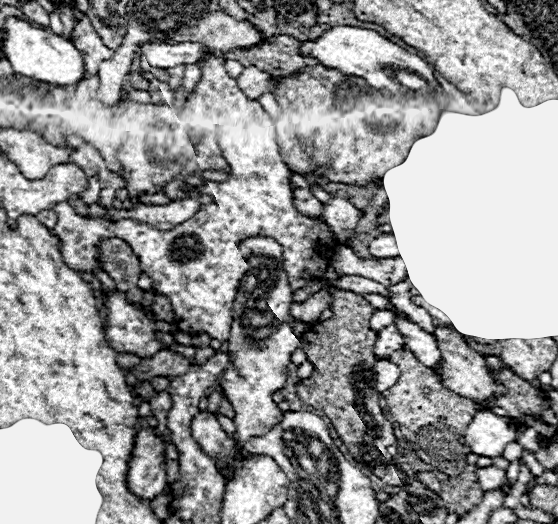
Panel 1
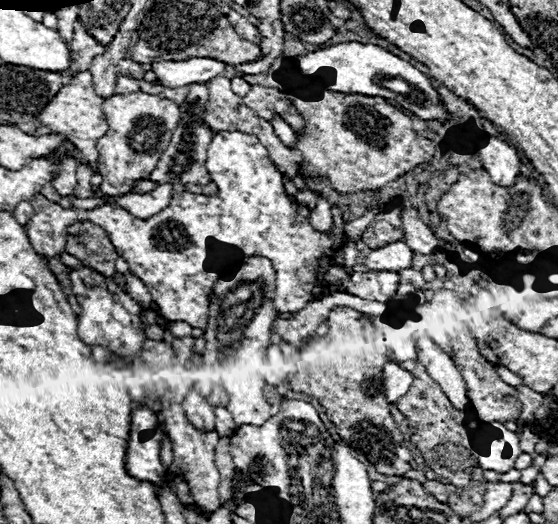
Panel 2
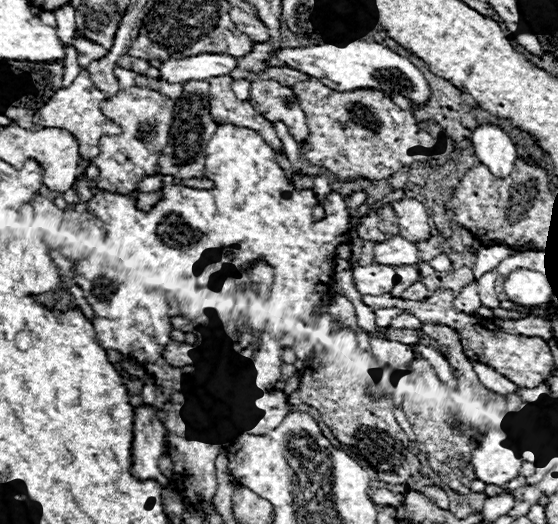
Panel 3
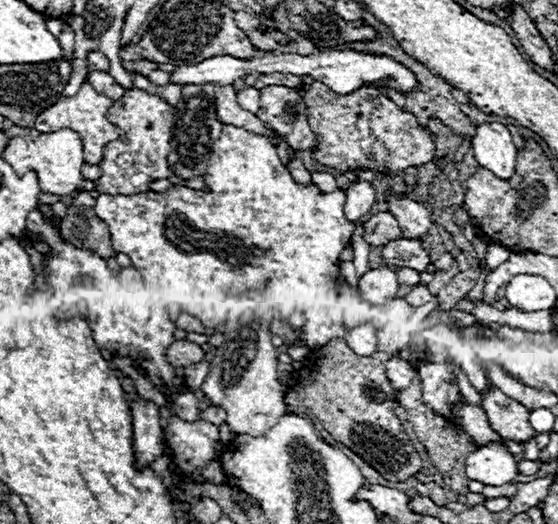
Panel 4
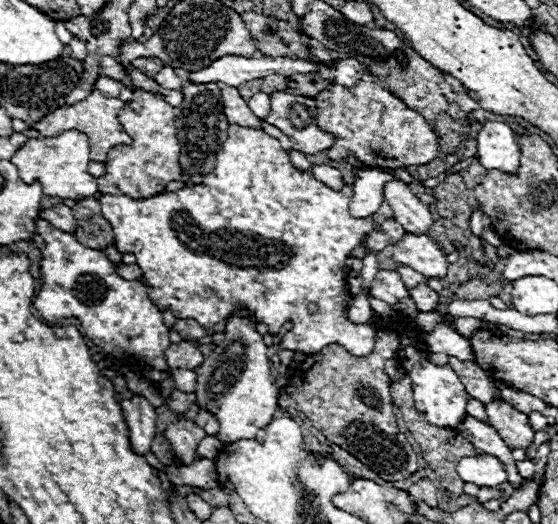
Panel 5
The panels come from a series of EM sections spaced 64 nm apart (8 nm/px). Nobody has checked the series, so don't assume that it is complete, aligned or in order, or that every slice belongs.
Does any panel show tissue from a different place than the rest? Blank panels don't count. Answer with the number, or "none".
none

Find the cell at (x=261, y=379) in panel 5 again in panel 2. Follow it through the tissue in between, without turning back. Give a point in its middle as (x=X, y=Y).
(x=235, y=350)

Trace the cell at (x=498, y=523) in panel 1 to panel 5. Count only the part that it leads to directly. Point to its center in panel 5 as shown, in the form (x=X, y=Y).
(x=517, y=522)

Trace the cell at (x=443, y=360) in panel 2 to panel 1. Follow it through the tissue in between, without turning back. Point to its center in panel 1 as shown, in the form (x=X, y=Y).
(x=424, y=345)

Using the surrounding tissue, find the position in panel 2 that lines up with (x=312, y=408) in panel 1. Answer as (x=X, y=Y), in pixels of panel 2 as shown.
(x=305, y=391)

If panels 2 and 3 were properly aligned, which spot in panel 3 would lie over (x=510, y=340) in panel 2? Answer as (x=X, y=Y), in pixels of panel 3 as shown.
(x=493, y=340)

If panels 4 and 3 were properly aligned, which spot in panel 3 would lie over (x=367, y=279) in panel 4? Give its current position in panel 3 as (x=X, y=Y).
(x=364, y=275)

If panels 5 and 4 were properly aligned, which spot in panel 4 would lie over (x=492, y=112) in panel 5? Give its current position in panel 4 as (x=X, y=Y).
(x=486, y=112)

